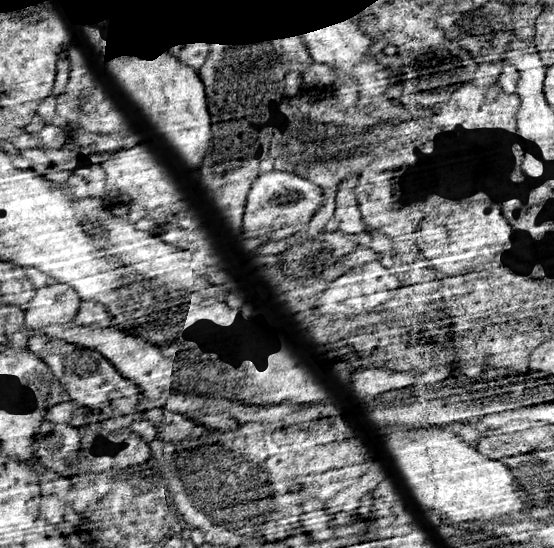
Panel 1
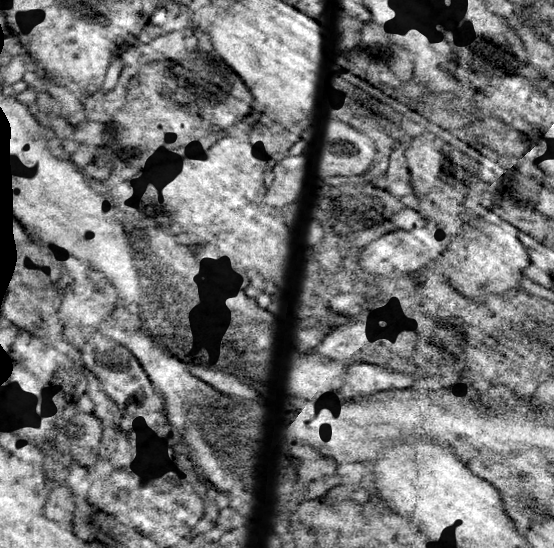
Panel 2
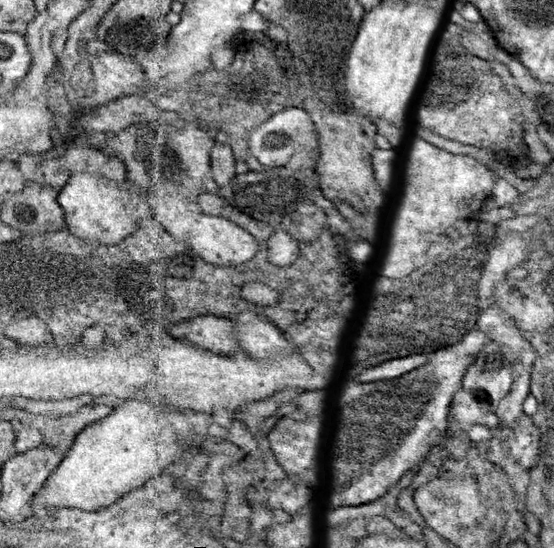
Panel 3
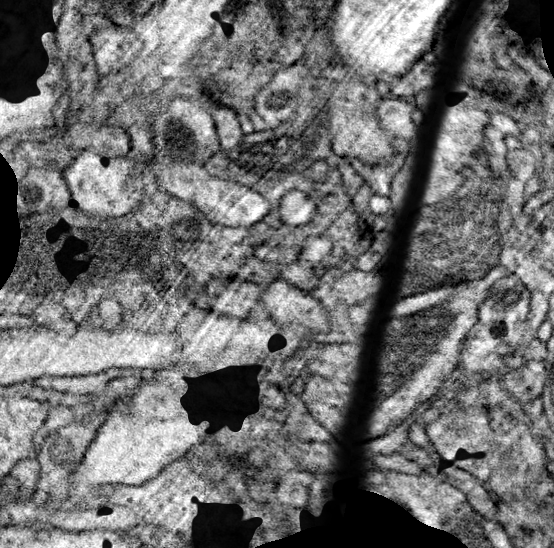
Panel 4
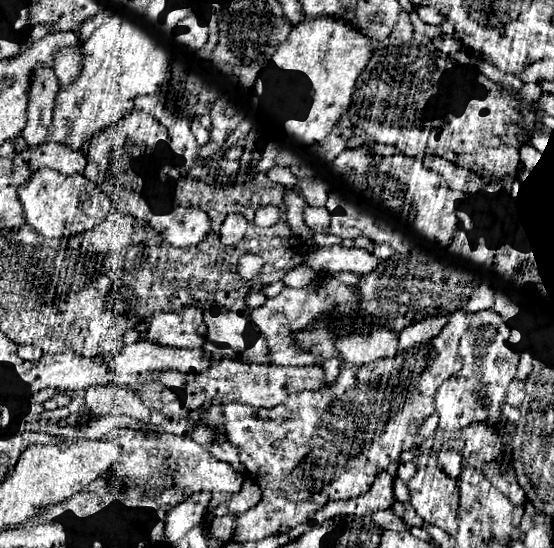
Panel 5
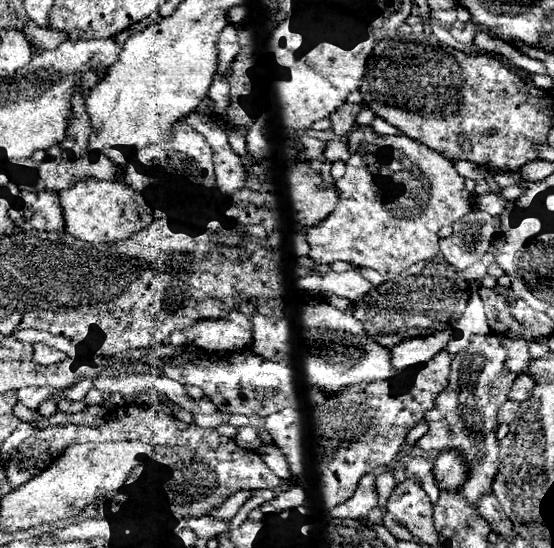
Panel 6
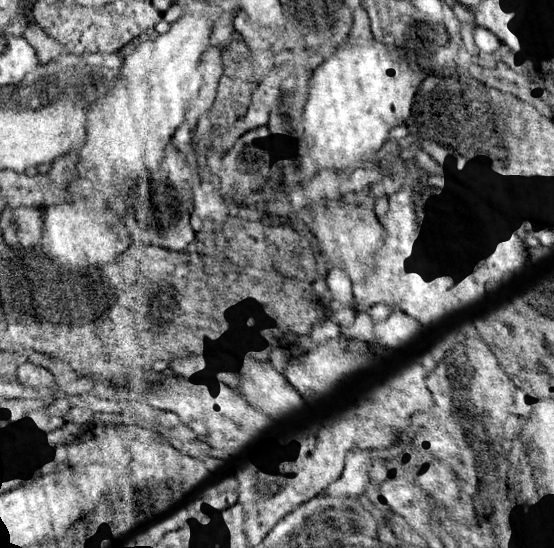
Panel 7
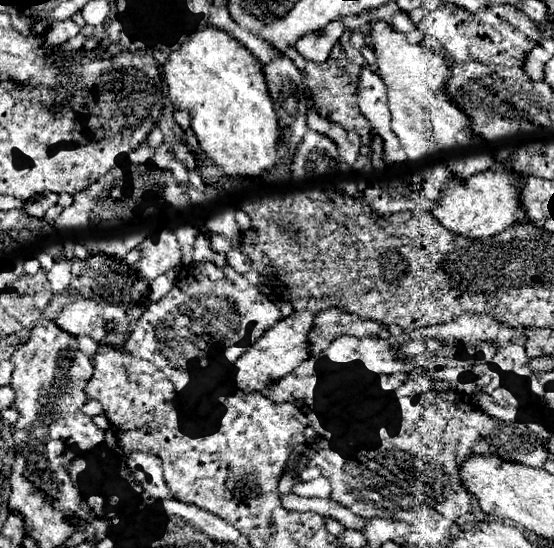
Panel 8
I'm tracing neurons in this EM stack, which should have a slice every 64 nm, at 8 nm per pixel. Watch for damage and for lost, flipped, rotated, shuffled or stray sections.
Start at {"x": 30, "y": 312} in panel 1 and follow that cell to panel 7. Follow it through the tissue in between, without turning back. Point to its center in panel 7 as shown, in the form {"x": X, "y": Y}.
{"x": 499, "y": 326}

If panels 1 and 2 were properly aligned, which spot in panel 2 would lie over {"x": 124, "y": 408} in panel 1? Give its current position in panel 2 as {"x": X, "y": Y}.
{"x": 148, "y": 409}

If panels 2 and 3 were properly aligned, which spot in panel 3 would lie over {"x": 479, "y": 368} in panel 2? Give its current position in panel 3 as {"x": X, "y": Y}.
{"x": 104, "y": 309}

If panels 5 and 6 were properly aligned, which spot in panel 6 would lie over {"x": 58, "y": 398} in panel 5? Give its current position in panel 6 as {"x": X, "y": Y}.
{"x": 96, "y": 393}

